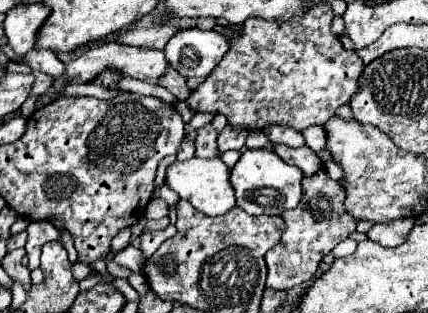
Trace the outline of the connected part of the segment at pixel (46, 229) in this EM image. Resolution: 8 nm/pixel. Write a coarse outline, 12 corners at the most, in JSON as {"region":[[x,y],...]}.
{"region":[[34,221],[28,231],[28,269],[40,267],[40,249],[60,239],[50,221]]}

